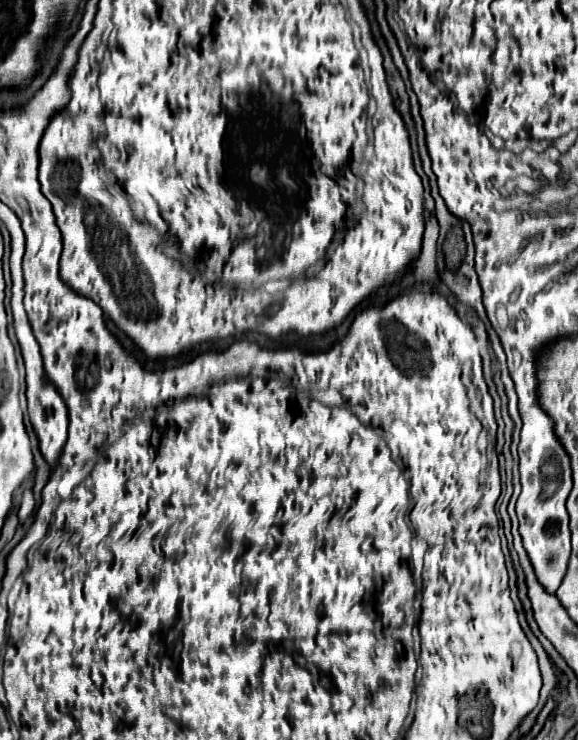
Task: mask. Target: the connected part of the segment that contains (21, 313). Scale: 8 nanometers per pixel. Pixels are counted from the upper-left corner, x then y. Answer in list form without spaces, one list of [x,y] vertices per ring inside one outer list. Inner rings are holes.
[[[12,305],[12,315],[14,315],[14,331],[16,331],[16,339],[20,343],[20,351],[22,351],[22,359],[26,365],[26,383],[28,383],[28,417],[34,425],[38,443],[40,443],[40,453],[44,455],[44,459],[56,467],[60,455],[62,455],[62,447],[66,443],[68,437],[68,409],[66,403],[62,399],[62,395],[58,393],[58,389],[46,381],[46,373],[44,373],[44,365],[42,365],[42,355],[40,355],[40,347],[36,343],[36,337],[30,329],[26,311],[22,305]]]

